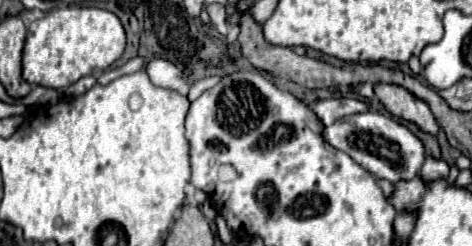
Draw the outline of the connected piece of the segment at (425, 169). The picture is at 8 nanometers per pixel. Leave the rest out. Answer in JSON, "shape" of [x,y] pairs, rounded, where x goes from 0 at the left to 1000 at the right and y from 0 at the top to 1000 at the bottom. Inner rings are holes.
{"shape":[[[903,634],[903,650],[898,650],[898,675],[894,675],[894,724],[898,732],[919,732],[919,724],[928,724],[928,715],[936,715],[936,724],[945,724],[949,715],[949,691],[953,691],[953,675],[936,650],[936,642],[919,642],[919,634]]]}

